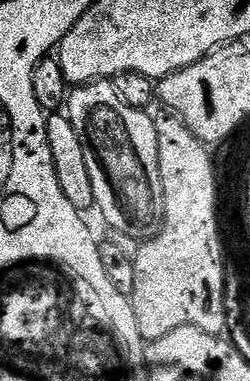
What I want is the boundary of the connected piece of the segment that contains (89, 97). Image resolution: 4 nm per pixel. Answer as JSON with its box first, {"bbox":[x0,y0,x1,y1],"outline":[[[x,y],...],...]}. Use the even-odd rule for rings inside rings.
{"bbox":[65,79,167,242],"outline":[[[107,79],[72,88],[65,102],[65,113],[83,140],[95,203],[98,212],[103,212],[106,224],[140,242],[157,236],[167,200],[161,183],[156,118],[150,117],[150,112],[129,107],[114,83]]]}

